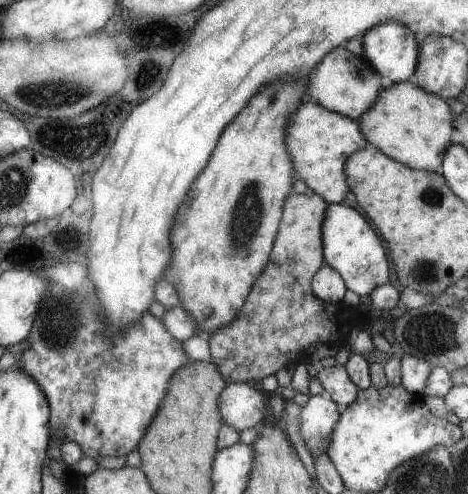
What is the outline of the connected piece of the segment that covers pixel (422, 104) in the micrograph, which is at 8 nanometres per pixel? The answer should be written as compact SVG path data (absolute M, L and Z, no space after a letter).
M408 80L383 86L372 106L357 119L367 143L414 170L437 172L451 135L451 111L438 95Z

